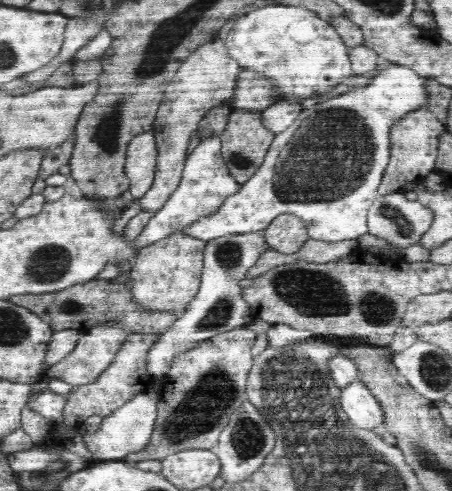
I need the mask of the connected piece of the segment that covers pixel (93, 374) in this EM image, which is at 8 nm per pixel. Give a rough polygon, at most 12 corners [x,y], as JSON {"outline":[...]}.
{"outline":[[106,323],[79,334],[45,375],[73,387],[95,382],[129,333]]}

